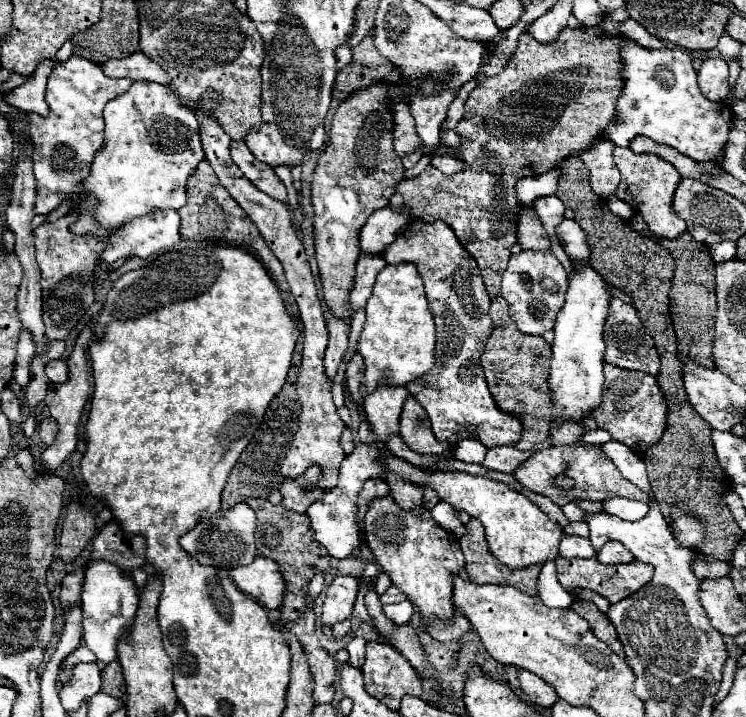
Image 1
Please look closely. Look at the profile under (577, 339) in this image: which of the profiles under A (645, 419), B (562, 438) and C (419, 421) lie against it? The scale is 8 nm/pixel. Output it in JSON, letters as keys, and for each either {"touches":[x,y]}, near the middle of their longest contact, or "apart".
{"A":{"touches":[602,389]},"B":{"touches":[566,419]},"C":"apart"}

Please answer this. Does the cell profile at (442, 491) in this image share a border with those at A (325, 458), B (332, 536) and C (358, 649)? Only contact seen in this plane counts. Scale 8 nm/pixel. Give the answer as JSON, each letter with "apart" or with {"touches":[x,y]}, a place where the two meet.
{"A":"apart","B":{"touches":[380,464]},"C":"apart"}

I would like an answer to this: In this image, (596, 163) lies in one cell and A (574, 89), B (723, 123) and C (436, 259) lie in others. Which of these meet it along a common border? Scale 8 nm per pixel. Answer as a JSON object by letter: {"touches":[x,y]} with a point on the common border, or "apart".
{"A":{"touches":[591,143]},"B":{"touches":[609,140]},"C":"apart"}

